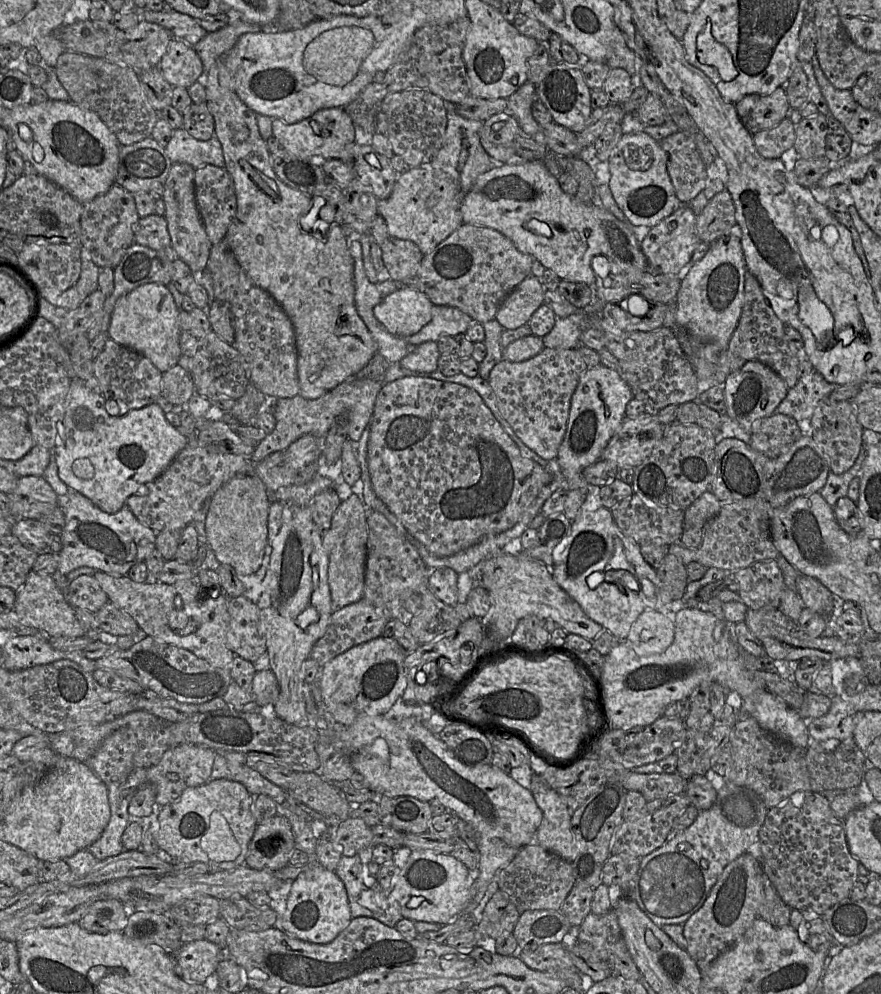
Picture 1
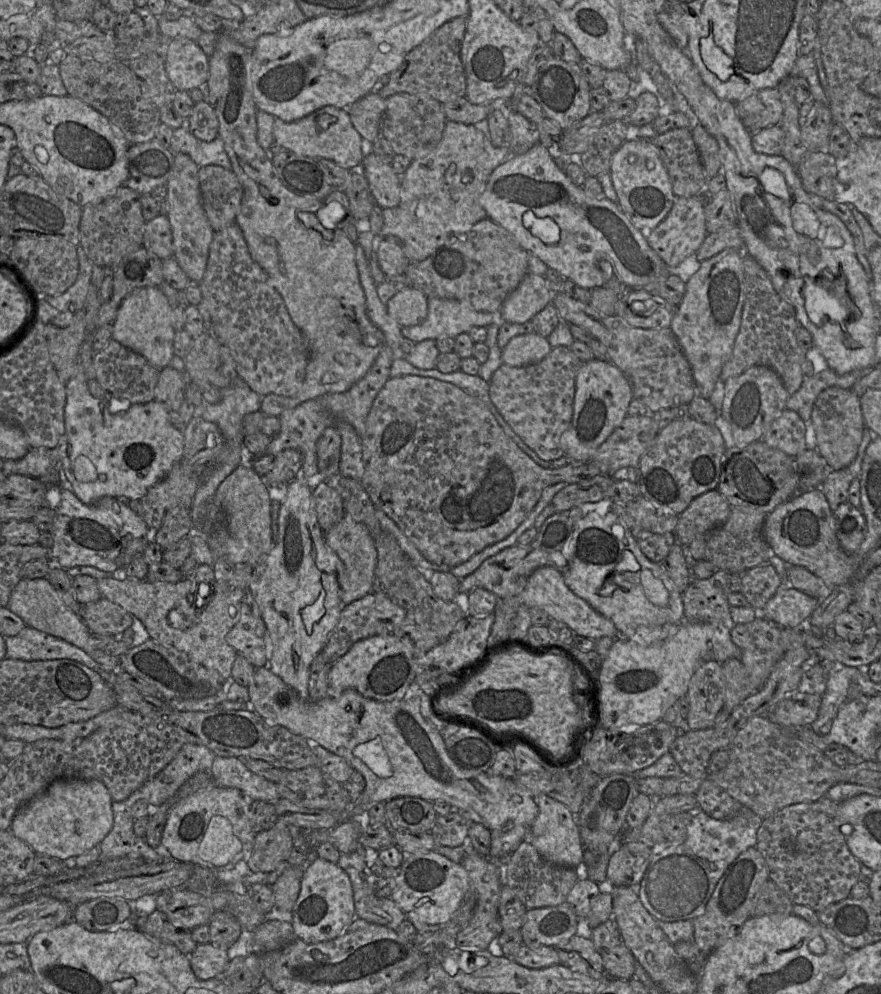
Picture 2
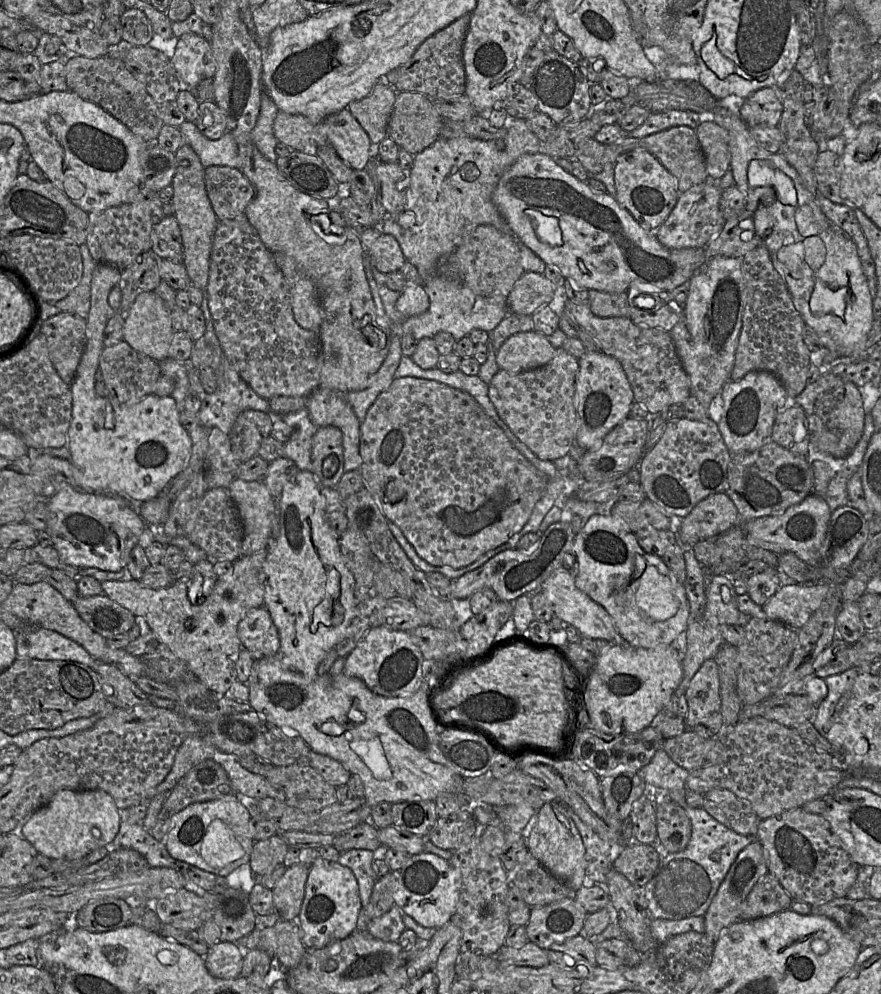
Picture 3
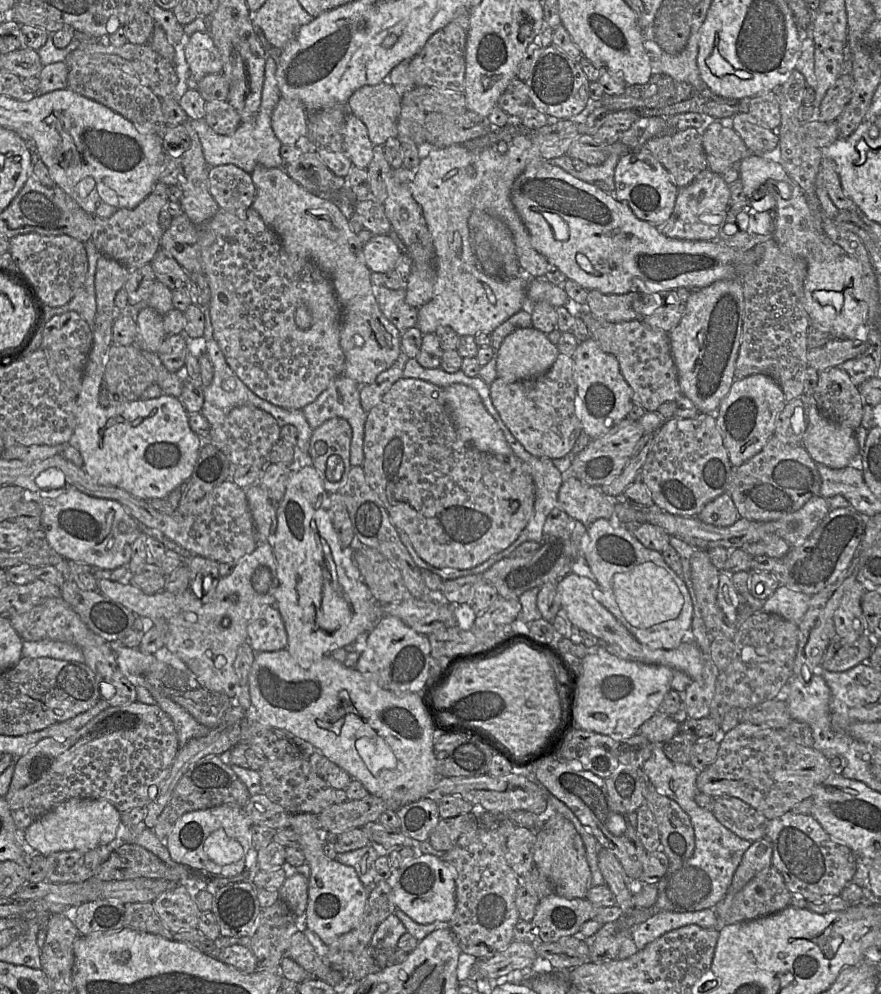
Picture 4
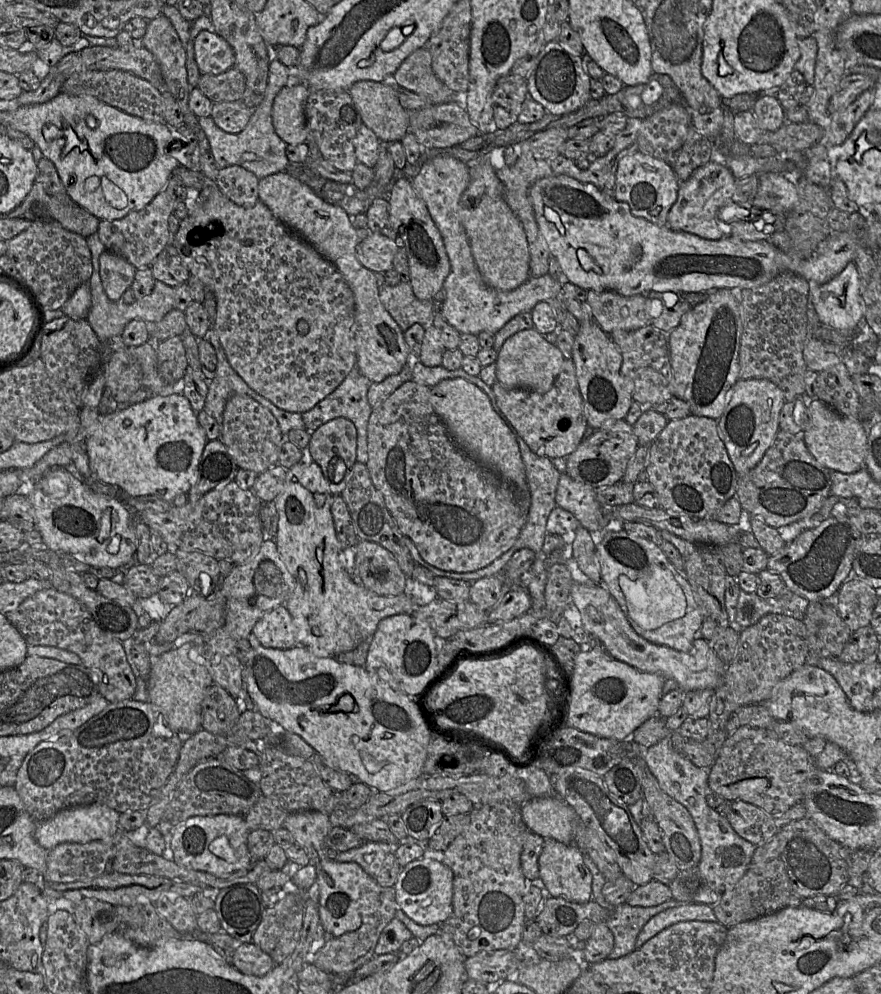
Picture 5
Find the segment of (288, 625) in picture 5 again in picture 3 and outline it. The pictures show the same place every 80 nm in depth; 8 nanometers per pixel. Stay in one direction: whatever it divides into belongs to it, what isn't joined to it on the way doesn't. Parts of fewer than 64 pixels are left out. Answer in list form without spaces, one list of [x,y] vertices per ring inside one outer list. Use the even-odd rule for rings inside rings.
[[[264,606],[251,608],[245,613],[238,624],[238,637],[242,647],[248,650],[255,660],[274,656],[279,652],[279,634],[268,610]]]

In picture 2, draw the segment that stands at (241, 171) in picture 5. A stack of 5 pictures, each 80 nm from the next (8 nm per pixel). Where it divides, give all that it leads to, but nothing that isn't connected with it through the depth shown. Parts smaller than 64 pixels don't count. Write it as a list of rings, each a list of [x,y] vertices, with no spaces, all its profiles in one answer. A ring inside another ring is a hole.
[[[204,166],[198,171],[198,193],[212,232],[231,226],[241,204],[241,187],[229,167]]]

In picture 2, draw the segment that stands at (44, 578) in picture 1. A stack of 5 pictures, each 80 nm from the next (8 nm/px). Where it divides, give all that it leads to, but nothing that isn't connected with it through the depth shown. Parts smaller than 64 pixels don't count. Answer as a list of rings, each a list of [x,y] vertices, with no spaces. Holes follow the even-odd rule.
[[[46,578],[21,579],[11,591],[7,608],[19,616],[26,626],[42,631],[75,645],[90,655],[100,666],[99,672],[123,671],[119,657],[110,656],[102,650],[91,650],[90,631],[80,615],[76,615],[61,599],[55,588]]]

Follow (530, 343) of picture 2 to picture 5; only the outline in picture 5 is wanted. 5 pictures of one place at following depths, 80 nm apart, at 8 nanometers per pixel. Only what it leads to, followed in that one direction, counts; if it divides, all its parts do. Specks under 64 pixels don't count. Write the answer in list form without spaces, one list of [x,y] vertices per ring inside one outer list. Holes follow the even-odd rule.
[[[534,327],[519,331],[506,339],[498,351],[496,381],[506,388],[524,388],[538,393],[551,389],[565,357],[556,345],[547,342]]]

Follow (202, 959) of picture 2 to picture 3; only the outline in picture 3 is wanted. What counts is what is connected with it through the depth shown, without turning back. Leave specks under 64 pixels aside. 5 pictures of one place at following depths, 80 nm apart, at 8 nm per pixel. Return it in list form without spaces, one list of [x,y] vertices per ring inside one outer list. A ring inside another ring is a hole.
[[[218,942],[204,956],[209,973],[216,978],[237,978],[241,975],[244,956],[236,944]]]

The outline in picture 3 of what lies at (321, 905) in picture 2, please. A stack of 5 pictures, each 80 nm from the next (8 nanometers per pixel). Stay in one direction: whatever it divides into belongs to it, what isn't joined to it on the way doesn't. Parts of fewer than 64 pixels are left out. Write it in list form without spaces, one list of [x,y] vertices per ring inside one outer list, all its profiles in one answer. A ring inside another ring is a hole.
[[[318,854],[309,868],[305,894],[297,916],[305,947],[324,948],[348,937],[357,930],[361,909],[358,882],[353,871],[338,861],[328,861]]]

